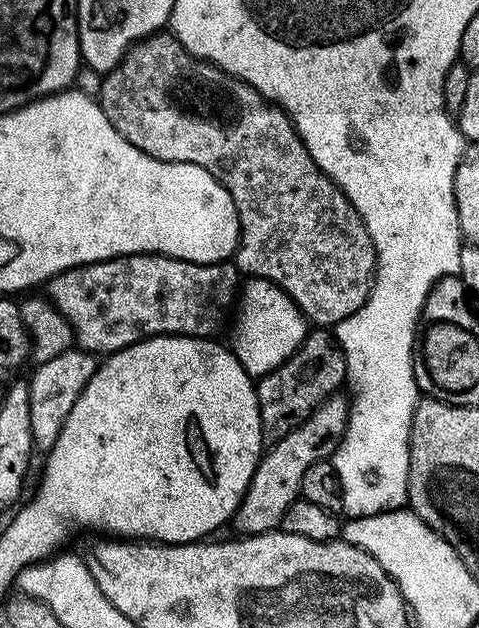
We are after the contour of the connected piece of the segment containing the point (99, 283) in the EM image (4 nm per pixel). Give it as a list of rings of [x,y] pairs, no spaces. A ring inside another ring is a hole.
[[[121,254],[119,258],[89,262],[87,266],[60,272],[45,283],[44,294],[62,313],[64,320],[72,324],[77,349],[87,350],[95,356],[109,356],[146,338],[155,338],[157,334],[208,339],[218,336],[226,321],[229,318],[231,321],[240,294],[240,275],[238,267],[230,260],[200,264],[163,254]]]

